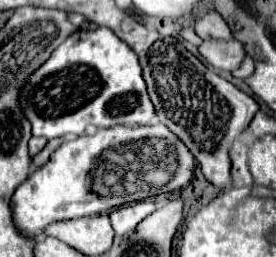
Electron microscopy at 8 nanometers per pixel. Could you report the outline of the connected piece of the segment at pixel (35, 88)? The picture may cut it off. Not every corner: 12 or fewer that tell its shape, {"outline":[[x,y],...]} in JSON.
{"outline":[[75,31],[19,91],[35,137],[149,125],[135,51]]}

